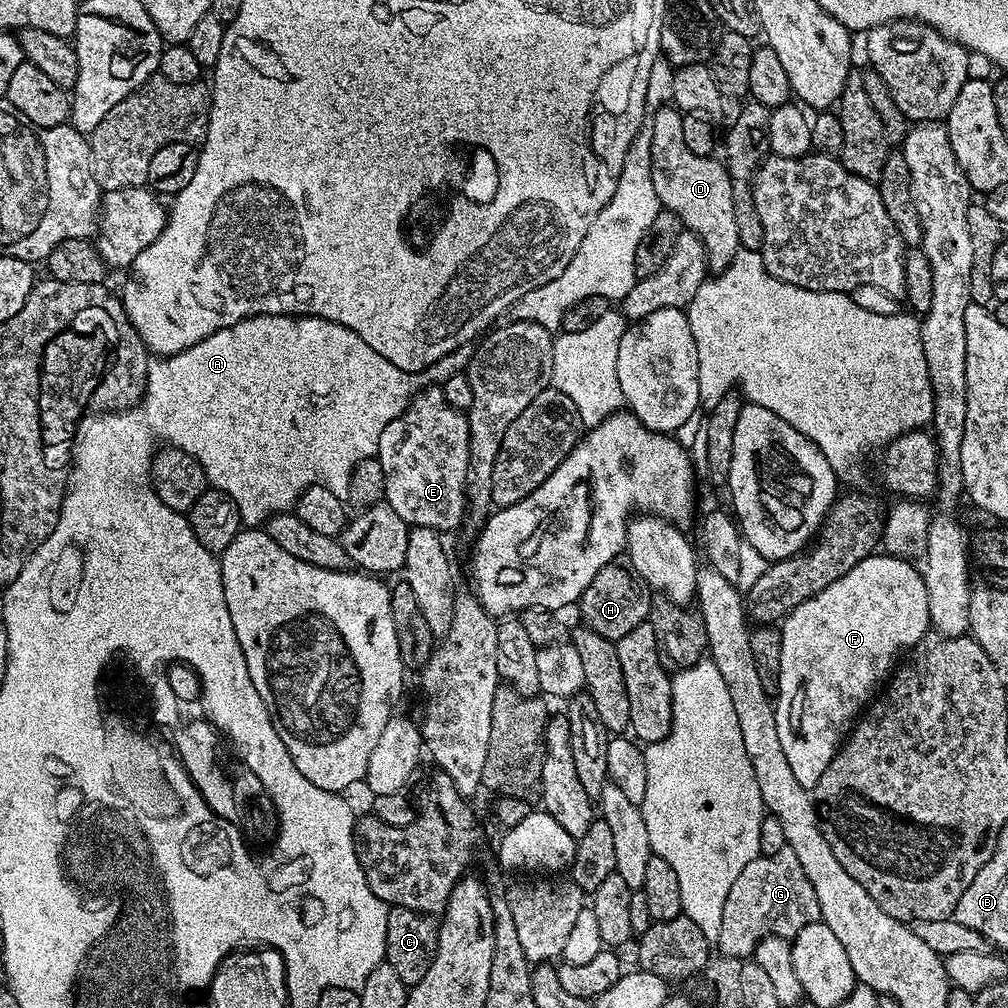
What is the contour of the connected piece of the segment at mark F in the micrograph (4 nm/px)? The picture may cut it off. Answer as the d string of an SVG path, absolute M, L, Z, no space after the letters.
M895 554L870 555L862 562L858 562L858 566L854 566L854 570L842 574L842 578L838 578L838 582L830 582L830 586L826 586L826 590L822 590L818 594L814 594L814 598L802 602L802 606L798 606L789 616L784 617L779 625L780 641L782 642L782 666L780 667L778 690L774 693L776 725L778 726L778 738L782 742L782 750L786 750L786 758L794 770L794 778L798 778L798 782L802 782L804 788L809 790L815 788L818 778L822 778L826 766L830 766L830 762L836 756L841 744L844 743L852 725L861 715L862 709L873 699L877 689L889 679L894 665L901 659L899 656L904 651L905 655L909 650L915 648L918 641L923 636L927 636L930 631L930 602L926 598L924 574L917 565L915 568L912 564L915 563L911 559Z

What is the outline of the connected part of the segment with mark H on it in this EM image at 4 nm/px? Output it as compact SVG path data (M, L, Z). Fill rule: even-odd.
M613 562L602 566L598 574L594 574L594 582L586 586L586 590L580 596L578 609L583 627L594 630L594 634L602 634L602 638L610 641L618 641L626 638L634 626L645 623L650 614L652 597L654 593L648 583L627 562Z

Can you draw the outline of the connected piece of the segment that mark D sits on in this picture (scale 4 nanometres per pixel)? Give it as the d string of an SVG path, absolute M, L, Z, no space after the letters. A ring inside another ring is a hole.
M675 106L658 108L651 113L650 158L654 191L658 193L661 209L678 214L681 225L702 242L708 251L709 269L713 273L723 272L740 248L738 226L734 223L732 180L719 159L699 156L687 148L682 135L683 121L684 116Z

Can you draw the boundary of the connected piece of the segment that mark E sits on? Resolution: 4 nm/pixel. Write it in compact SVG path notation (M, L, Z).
M421 387L409 399L406 410L378 442L376 456L386 478L384 500L410 526L433 528L448 534L466 520L469 511L468 469L472 467L468 417L446 402L443 387Z

